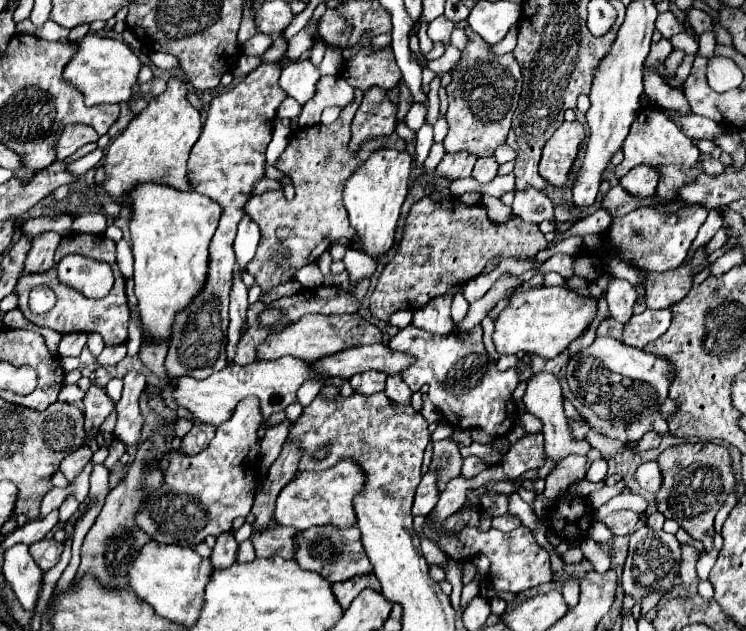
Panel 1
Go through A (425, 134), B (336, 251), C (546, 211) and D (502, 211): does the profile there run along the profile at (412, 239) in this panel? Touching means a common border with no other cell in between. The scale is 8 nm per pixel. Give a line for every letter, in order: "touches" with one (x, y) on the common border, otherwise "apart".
A: apart
B: apart
C: touches (524, 219)
D: touches (492, 219)

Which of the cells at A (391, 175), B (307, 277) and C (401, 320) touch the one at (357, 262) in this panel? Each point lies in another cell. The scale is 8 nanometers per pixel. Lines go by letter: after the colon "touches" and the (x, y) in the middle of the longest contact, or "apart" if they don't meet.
A: touches (367, 253)
B: apart
C: apart

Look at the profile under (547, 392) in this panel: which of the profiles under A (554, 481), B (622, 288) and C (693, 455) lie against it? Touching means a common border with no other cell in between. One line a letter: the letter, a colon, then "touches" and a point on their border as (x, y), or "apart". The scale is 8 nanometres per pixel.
A: touches (571, 454)
B: apart
C: apart

